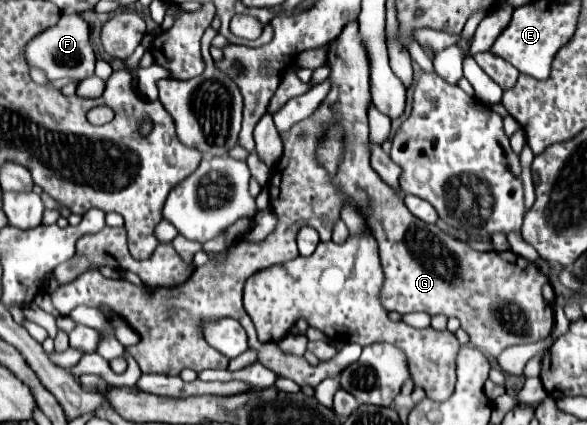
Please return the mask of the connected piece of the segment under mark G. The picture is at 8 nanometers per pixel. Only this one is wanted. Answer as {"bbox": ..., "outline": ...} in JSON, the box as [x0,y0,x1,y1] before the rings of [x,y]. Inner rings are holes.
{"bbox":[51,22,555,386],"outline":[[[349,22],[349,26],[339,34],[328,53],[326,63],[331,66],[328,77],[331,90],[327,98],[309,118],[295,124],[281,136],[285,152],[269,182],[271,206],[279,216],[279,226],[267,240],[261,244],[247,244],[239,240],[233,248],[227,250],[223,264],[217,264],[217,254],[211,254],[213,260],[209,264],[195,268],[191,278],[175,288],[139,288],[127,280],[105,278],[97,270],[85,272],[77,280],[59,286],[51,294],[57,312],[61,316],[69,316],[77,306],[111,306],[141,336],[139,344],[129,346],[129,352],[137,360],[141,372],[167,376],[179,376],[183,368],[191,368],[195,372],[227,368],[229,359],[221,353],[211,353],[212,348],[205,342],[203,322],[213,322],[227,316],[237,318],[249,334],[249,346],[259,352],[259,362],[265,368],[273,370],[277,376],[291,378],[299,386],[317,386],[327,376],[337,378],[339,370],[355,362],[363,348],[355,343],[343,344],[335,358],[319,362],[319,366],[309,366],[305,358],[283,354],[277,344],[261,344],[257,340],[253,322],[241,304],[243,284],[251,274],[267,266],[297,258],[299,252],[295,238],[303,226],[315,228],[321,240],[331,240],[333,222],[339,218],[343,200],[349,198],[353,206],[363,208],[365,212],[369,206],[369,224],[379,242],[381,264],[385,272],[381,302],[389,312],[455,316],[461,320],[461,328],[469,334],[471,344],[479,348],[489,360],[497,360],[497,356],[507,346],[535,343],[545,338],[551,332],[555,320],[555,292],[549,278],[537,268],[535,262],[521,258],[511,250],[477,252],[465,242],[439,230],[437,224],[421,222],[371,168],[367,146],[367,104],[371,102],[369,64],[359,40],[357,22]],[[331,120],[341,120],[347,130],[345,158],[333,182],[315,162],[315,146],[321,136],[321,124]]]}

